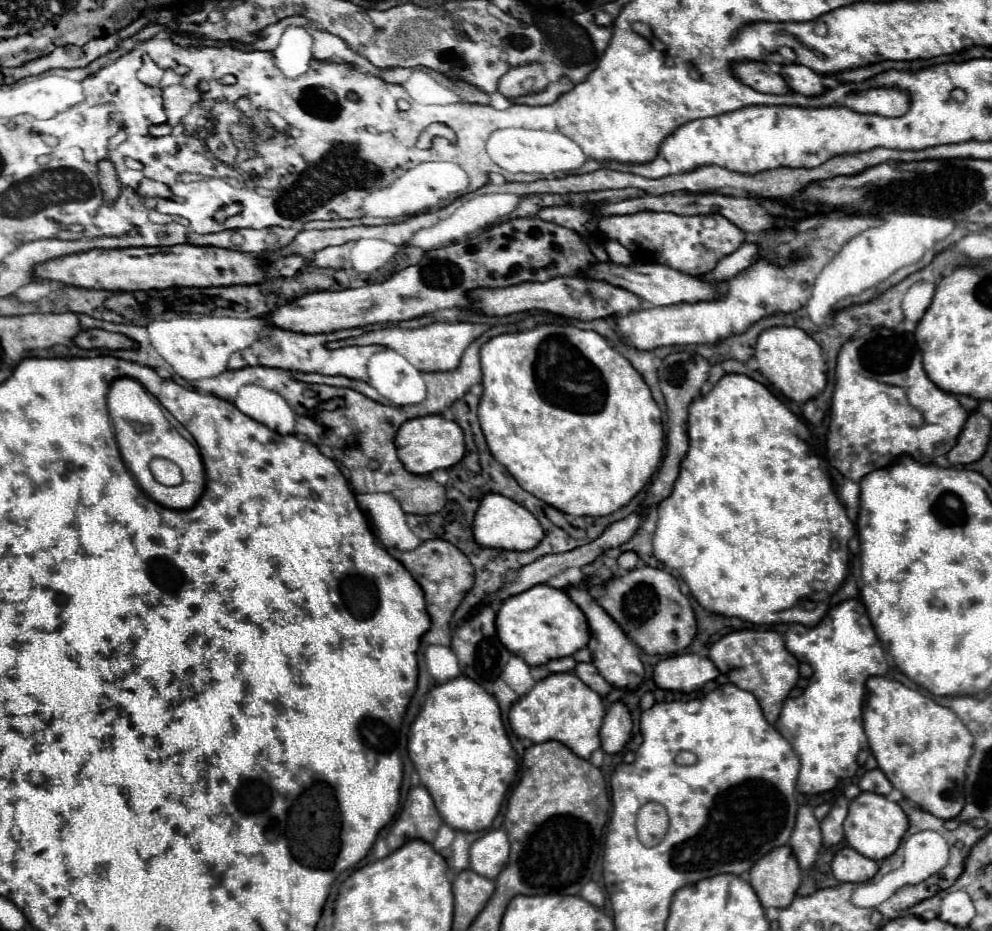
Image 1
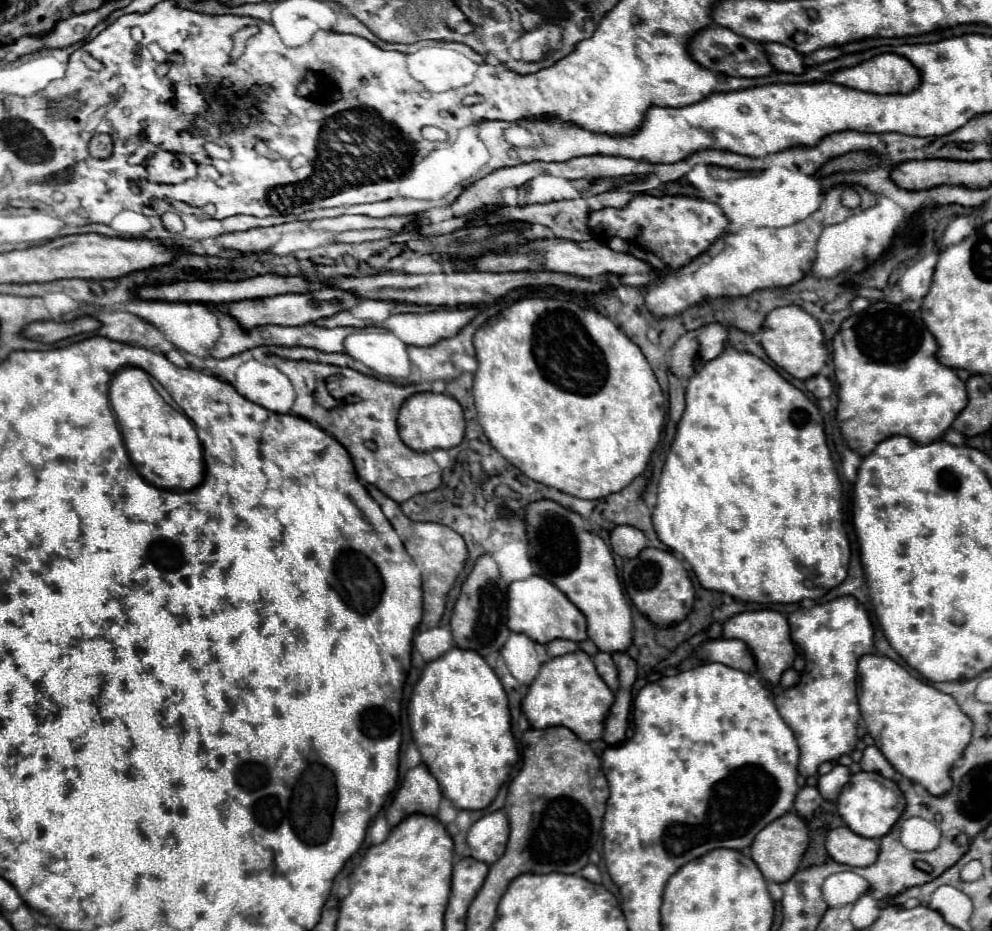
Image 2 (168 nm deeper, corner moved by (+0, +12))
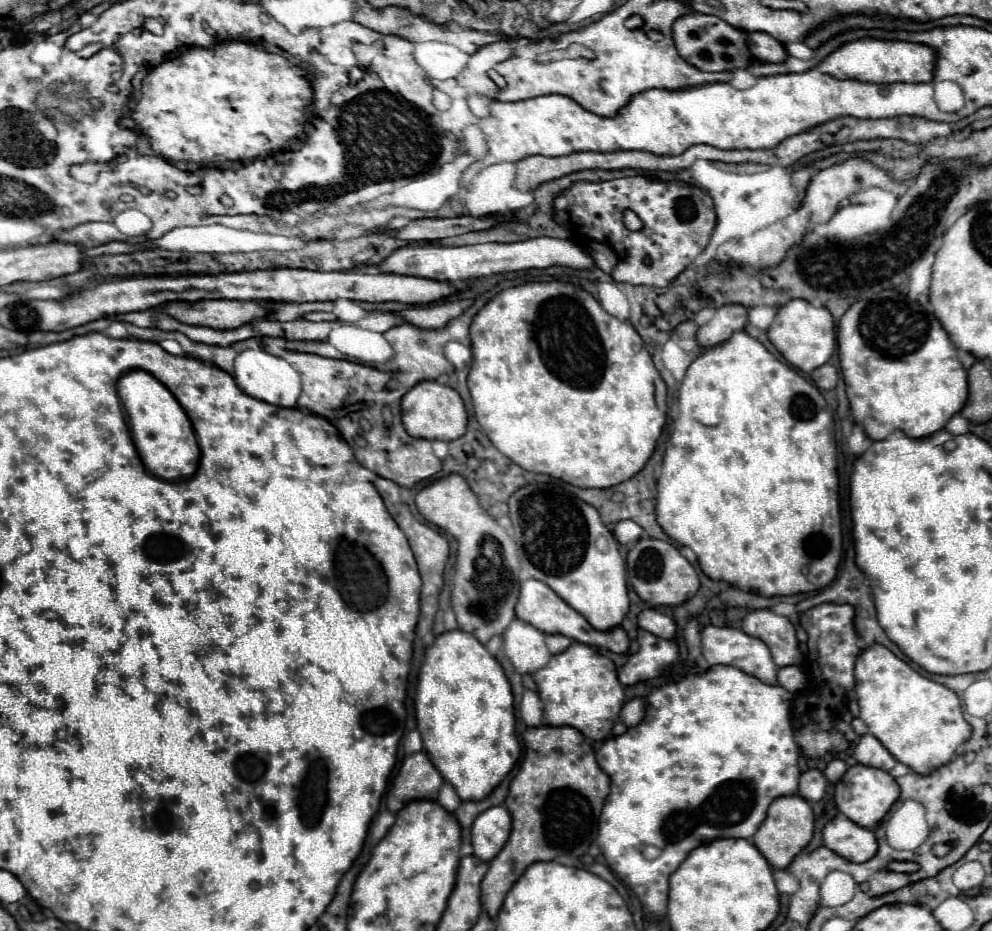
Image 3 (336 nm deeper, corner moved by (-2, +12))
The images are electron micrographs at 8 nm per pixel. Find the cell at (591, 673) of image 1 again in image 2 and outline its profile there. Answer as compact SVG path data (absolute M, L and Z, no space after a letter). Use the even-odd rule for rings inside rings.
M597 652L597 654L593 656L593 664L595 664L599 676L605 680L605 684L607 684L611 690L617 690L619 680L617 680L617 668L615 668L613 658L611 658L609 654L605 654L605 652Z

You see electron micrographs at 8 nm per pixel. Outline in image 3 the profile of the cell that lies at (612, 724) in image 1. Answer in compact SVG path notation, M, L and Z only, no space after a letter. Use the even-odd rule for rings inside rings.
M539 580L521 582L521 592L519 592L515 612L525 622L531 622L533 626L539 626L539 630L543 630L545 634L563 634L563 636L567 636L571 640L577 640L577 642L583 642L583 644L589 644L589 646L597 646L597 648L603 648L603 650L611 650L611 652L617 652L617 654L623 654L629 648L629 638L627 638L627 634L625 634L625 630L621 626L611 628L607 632L595 630L579 612L575 612L547 584L539 582Z

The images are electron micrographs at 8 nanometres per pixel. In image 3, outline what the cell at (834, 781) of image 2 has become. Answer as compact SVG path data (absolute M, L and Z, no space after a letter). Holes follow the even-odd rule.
M833 758L833 760L827 764L827 768L825 768L825 778L827 778L831 784L835 784L835 782L841 780L841 776L845 774L845 770L847 770L847 764L845 764L843 760L839 760L839 758Z

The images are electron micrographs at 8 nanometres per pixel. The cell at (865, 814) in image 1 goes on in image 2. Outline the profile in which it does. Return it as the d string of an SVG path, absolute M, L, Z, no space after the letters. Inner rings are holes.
M859 772L853 774L847 786L841 790L837 798L837 810L843 822L847 824L847 828L851 828L855 834L879 840L887 836L895 826L895 822L901 818L905 810L905 796L893 780L881 778L881 774L873 774L873 772Z

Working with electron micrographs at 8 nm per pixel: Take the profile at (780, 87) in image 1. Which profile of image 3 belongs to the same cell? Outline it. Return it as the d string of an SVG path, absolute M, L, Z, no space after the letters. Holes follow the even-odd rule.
M689 12L675 20L673 24L673 42L679 52L679 56L699 70L705 72L723 72L723 70L737 70L737 68L749 68L755 58L751 58L751 52L747 50L747 38L745 32L733 28L731 24L723 22L717 16L711 14L699 14Z

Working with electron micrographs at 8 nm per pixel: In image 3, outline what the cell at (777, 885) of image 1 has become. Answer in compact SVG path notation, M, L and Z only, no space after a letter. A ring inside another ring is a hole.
M799 794L791 796L779 796L773 800L773 804L767 810L767 818L759 826L759 830L753 836L753 844L759 848L759 852L767 858L767 862L773 868L787 868L791 864L791 858L799 854L811 840L814 831L815 816L811 810L811 804L801 798Z

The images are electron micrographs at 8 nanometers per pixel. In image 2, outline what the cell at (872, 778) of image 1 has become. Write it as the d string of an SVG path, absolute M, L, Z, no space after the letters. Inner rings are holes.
M867 746L865 752L863 752L863 758L861 758L861 770L863 772L877 772L885 778L893 778L895 776L895 770L893 766L887 762L887 758L879 752L877 746Z

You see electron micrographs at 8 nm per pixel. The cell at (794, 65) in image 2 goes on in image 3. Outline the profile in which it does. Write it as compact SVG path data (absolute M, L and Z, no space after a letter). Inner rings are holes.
M749 32L747 44L751 54L761 62L781 62L785 58L785 48L781 42L763 32Z

